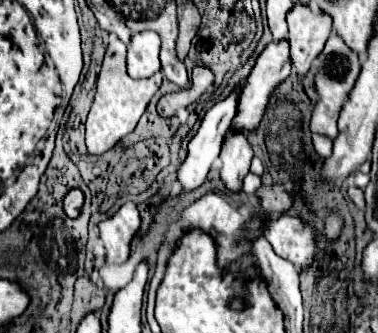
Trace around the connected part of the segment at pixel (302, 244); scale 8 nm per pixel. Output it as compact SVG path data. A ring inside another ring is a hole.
M274 214L264 220L264 232L274 252L298 268L306 268L314 254L314 234L298 218L286 214ZM282 230L284 234L278 234Z

